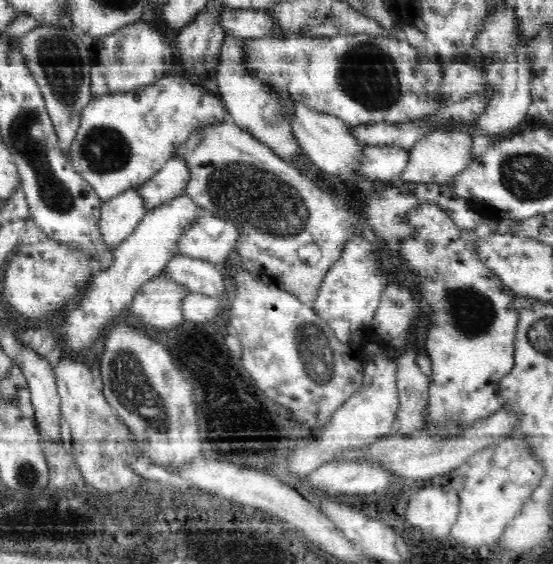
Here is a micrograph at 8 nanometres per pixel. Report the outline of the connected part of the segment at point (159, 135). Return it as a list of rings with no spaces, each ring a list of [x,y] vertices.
[[[178,64],[161,82],[139,90],[137,93],[103,94],[92,98],[82,111],[80,126],[70,146],[70,164],[92,186],[102,203],[117,197],[125,190],[145,185],[153,174],[160,172],[171,160],[174,150],[201,126],[228,121],[226,106],[213,87],[192,82]]]

